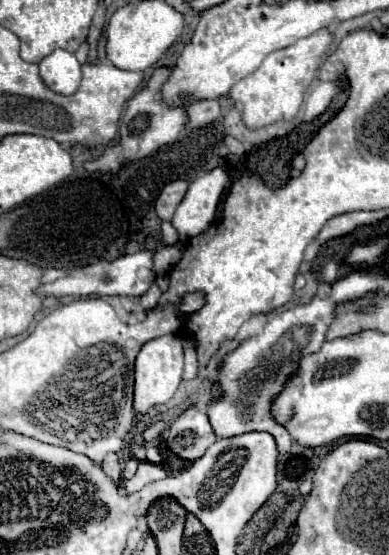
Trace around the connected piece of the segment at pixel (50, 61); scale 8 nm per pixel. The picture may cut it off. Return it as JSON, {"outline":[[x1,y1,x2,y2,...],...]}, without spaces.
{"outline":[[55,50,39,62,41,80,57,94,69,96,81,84,81,64,75,54,67,50]]}

